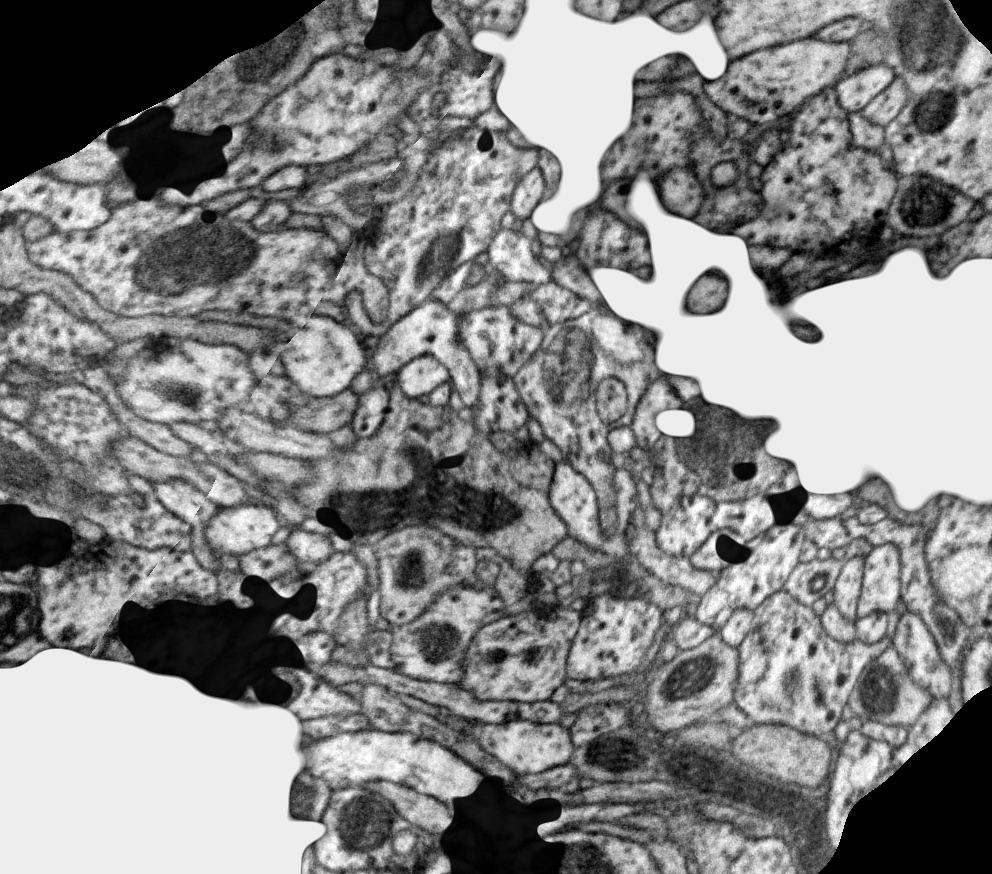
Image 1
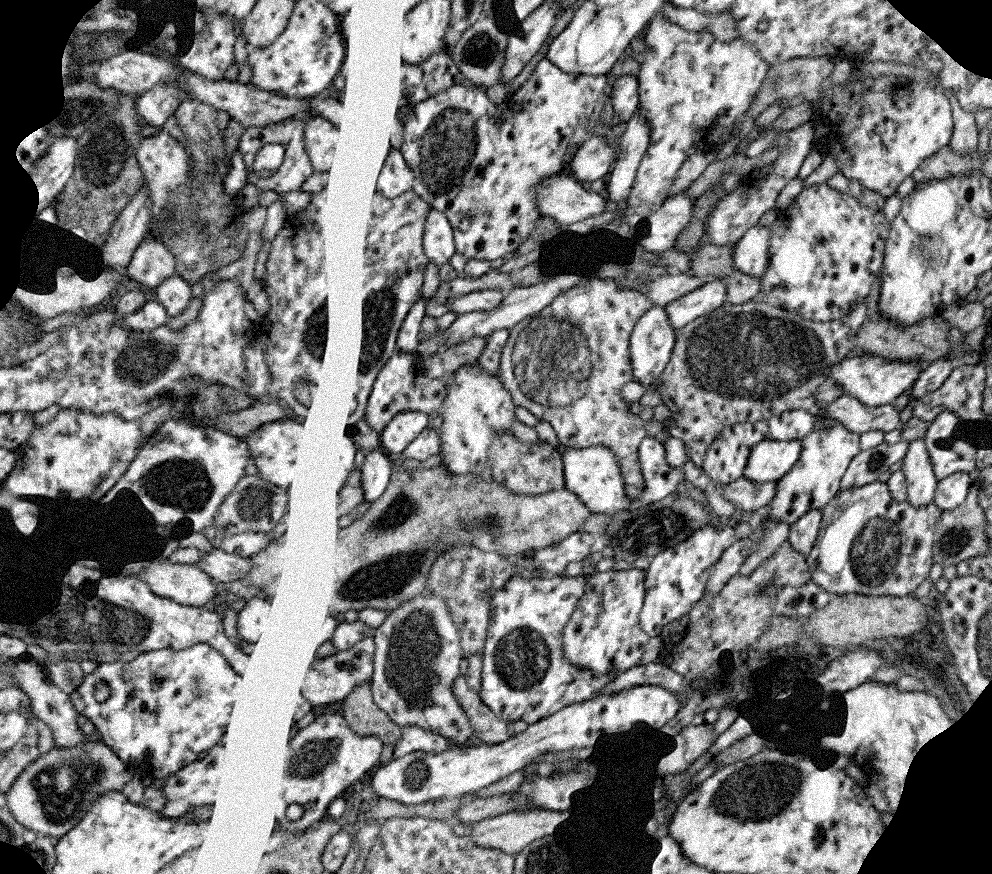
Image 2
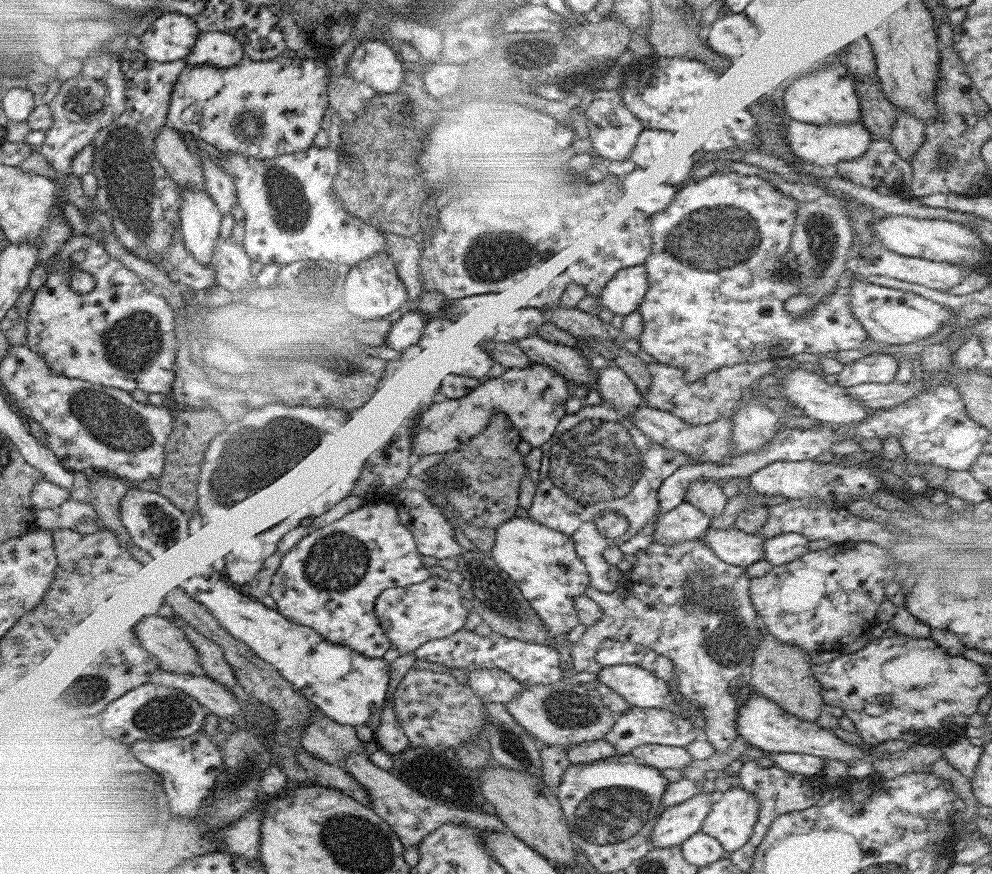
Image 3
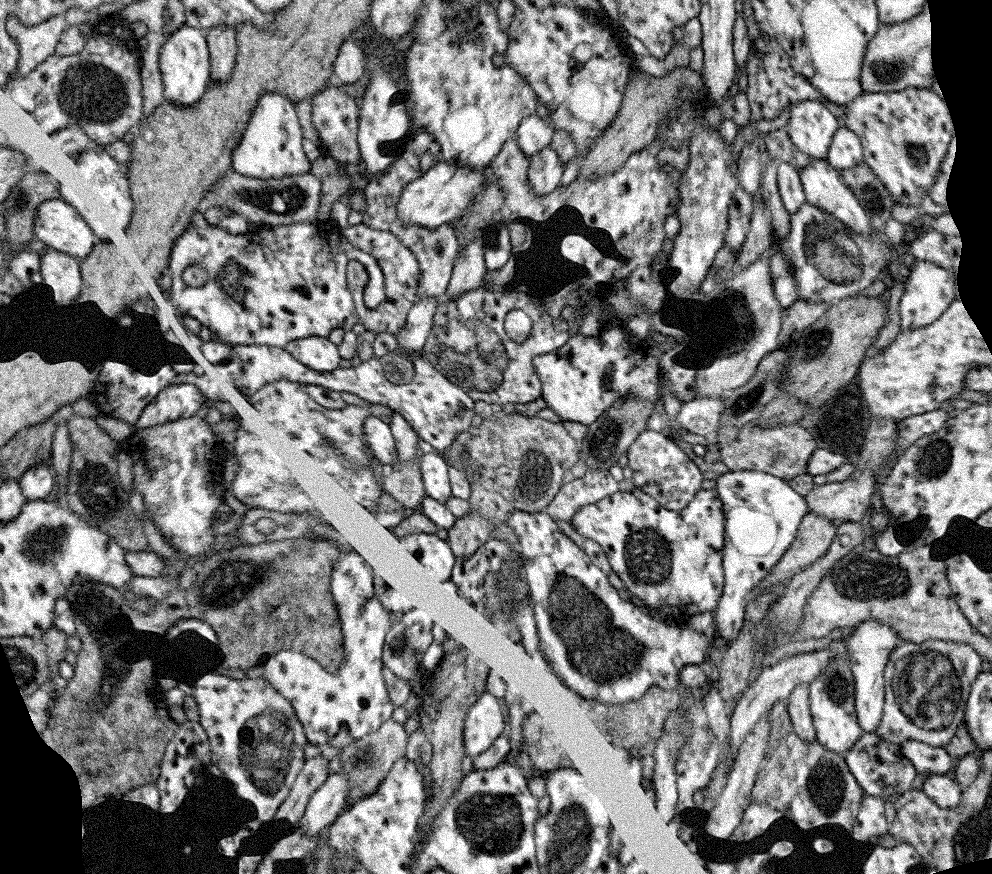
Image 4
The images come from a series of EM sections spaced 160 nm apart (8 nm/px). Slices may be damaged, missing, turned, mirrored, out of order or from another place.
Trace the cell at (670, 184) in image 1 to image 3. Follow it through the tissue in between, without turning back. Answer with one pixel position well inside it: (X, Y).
(828, 403)

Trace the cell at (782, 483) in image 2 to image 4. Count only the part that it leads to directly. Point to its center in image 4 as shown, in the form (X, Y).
(740, 210)

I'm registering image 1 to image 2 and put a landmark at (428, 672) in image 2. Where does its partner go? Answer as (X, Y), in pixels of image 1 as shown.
(345, 612)

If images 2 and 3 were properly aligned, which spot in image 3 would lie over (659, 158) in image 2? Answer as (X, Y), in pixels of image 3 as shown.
(829, 430)

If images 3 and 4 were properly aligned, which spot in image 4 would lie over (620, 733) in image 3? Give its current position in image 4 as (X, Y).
(742, 267)

